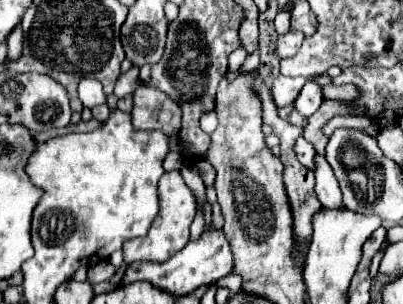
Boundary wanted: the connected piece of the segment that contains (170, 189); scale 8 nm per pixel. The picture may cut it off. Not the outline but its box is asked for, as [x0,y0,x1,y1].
[124,170,196,264]

